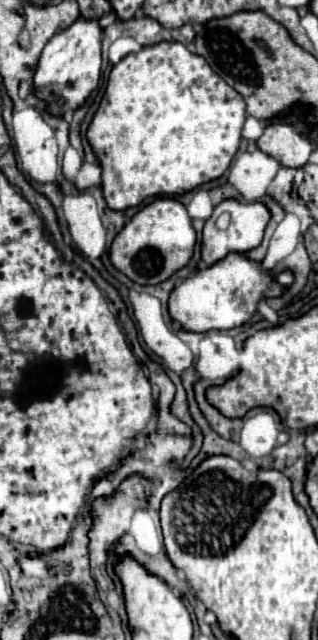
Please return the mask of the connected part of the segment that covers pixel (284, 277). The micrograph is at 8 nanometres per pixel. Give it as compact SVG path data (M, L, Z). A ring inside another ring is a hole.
M229 253L225 259L187 277L173 289L169 297L169 315L179 321L185 331L207 333L211 329L235 329L257 313L263 299L285 295L293 281L295 275L291 269L271 273L259 261L247 259L243 253Z

